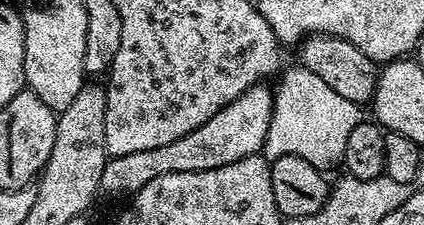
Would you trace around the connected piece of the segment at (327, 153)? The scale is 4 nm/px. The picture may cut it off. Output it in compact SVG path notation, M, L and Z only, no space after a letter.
M303 65L295 66L288 72L285 70L279 76L280 84L274 87L273 115L270 117L269 132L266 133L262 151L269 160L293 155L302 157L302 161L310 161L310 165L315 167L329 169L343 160L346 140L354 125L362 122L362 107L334 93L334 89L310 73L310 69Z

